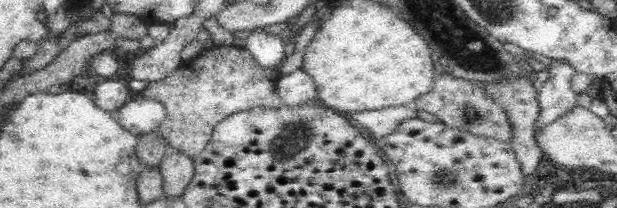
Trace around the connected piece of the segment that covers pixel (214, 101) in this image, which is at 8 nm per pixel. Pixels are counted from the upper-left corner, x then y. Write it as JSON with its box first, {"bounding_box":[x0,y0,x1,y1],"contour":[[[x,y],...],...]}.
{"bounding_box":[138,45,283,160],"contour":[[[234,45],[202,48],[200,53],[189,60],[183,61],[176,71],[171,72],[164,79],[149,83],[138,94],[165,105],[165,118],[159,123],[158,132],[167,139],[169,146],[185,152],[192,160],[211,140],[213,129],[218,122],[230,114],[249,110],[254,106],[280,107],[283,102],[276,91],[279,72],[273,68],[263,68],[245,48]]]}

